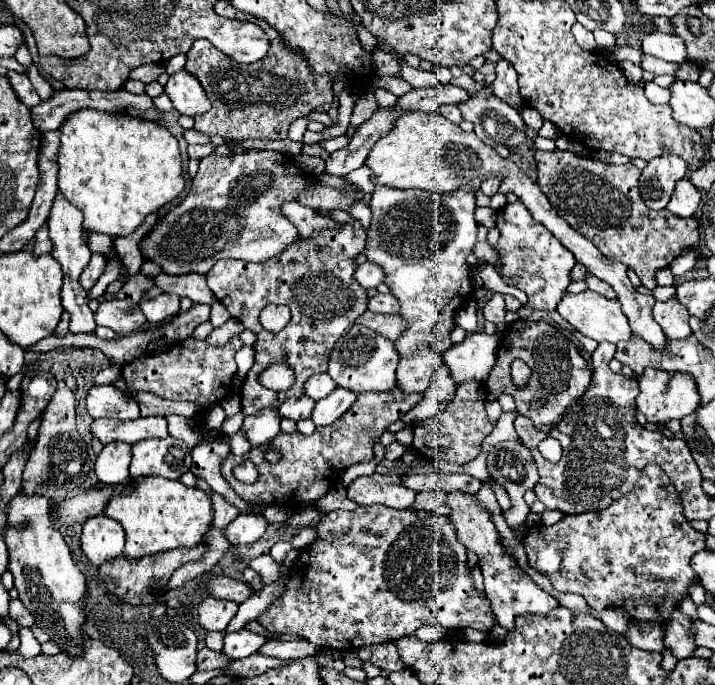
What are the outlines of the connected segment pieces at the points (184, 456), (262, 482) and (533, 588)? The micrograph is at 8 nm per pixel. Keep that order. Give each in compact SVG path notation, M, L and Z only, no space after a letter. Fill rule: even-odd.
M144 439L132 445L130 475L162 475L168 479L180 479L190 471L192 455L182 439Z
M398 389L388 393L360 393L354 405L332 425L316 427L316 431L308 437L302 433L278 433L266 447L262 445L252 449L246 457L230 455L222 465L222 473L230 487L252 507L252 511L256 511L258 503L266 503L264 499L268 499L268 503L278 503L280 507L288 507L288 511L296 513L304 507L304 503L324 497L338 483L338 473L342 473L346 467L374 459L372 447L380 441L386 427L406 415L420 399L422 395L402 395ZM268 451L278 451L282 455L280 461L268 463L264 457ZM238 461L252 461L256 465L256 483L248 485L234 477L234 467Z
M450 493L448 505L452 509L452 523L456 527L458 539L460 543L466 545L466 549L474 551L478 555L478 563L482 567L484 573L484 587L486 587L486 597L492 603L492 613L496 615L498 625L506 627L508 631L512 631L514 627L514 617L518 615L526 615L526 613L540 613L540 615L548 615L552 609L558 609L560 603L556 597L552 597L550 593L542 591L518 565L516 561L508 555L508 551L502 547L500 535L490 519L490 515L480 509L474 501L474 495L468 493Z

